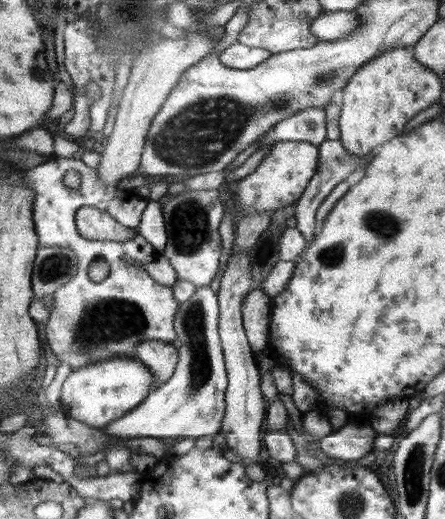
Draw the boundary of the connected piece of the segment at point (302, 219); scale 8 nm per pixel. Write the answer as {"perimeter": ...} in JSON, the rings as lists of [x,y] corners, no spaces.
{"perimeter":[[[340,139],[323,140],[317,147],[319,153],[316,174],[312,175],[312,178],[304,189],[302,196],[295,202],[295,221],[297,224],[295,227],[303,234],[303,237],[308,241],[308,244],[314,240],[317,232],[314,222],[318,206],[320,206],[324,198],[326,198],[326,196],[328,196],[328,194],[338,186],[339,182],[348,178],[348,176],[350,176],[350,174],[352,174],[352,172],[354,172],[354,170],[359,166],[367,166],[372,156],[374,156],[373,152],[366,156],[354,156],[344,148]]]}

